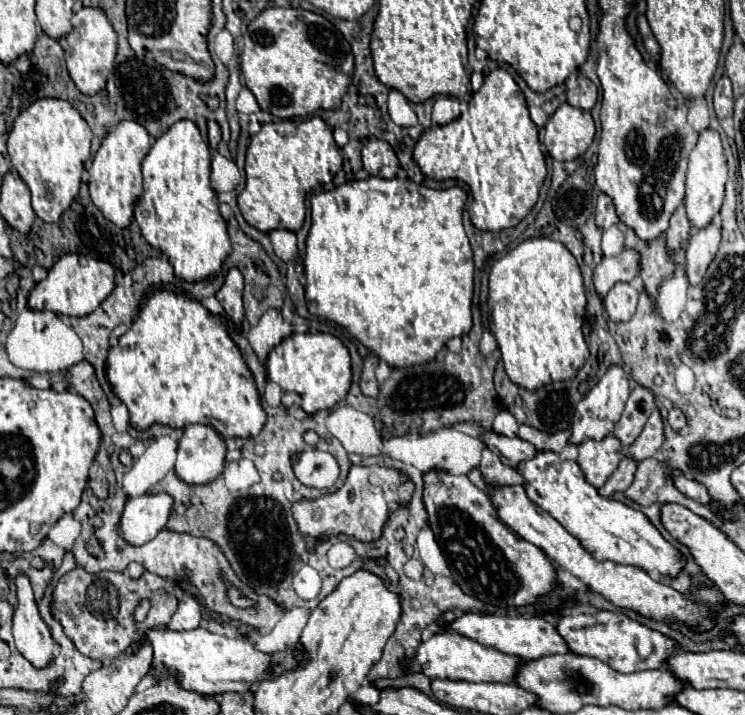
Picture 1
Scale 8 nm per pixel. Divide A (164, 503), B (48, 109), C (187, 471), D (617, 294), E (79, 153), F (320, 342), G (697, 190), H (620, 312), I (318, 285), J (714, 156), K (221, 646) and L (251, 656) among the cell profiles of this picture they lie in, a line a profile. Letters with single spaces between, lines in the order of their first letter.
A
B E
C
D H
F
G J
I
K L

